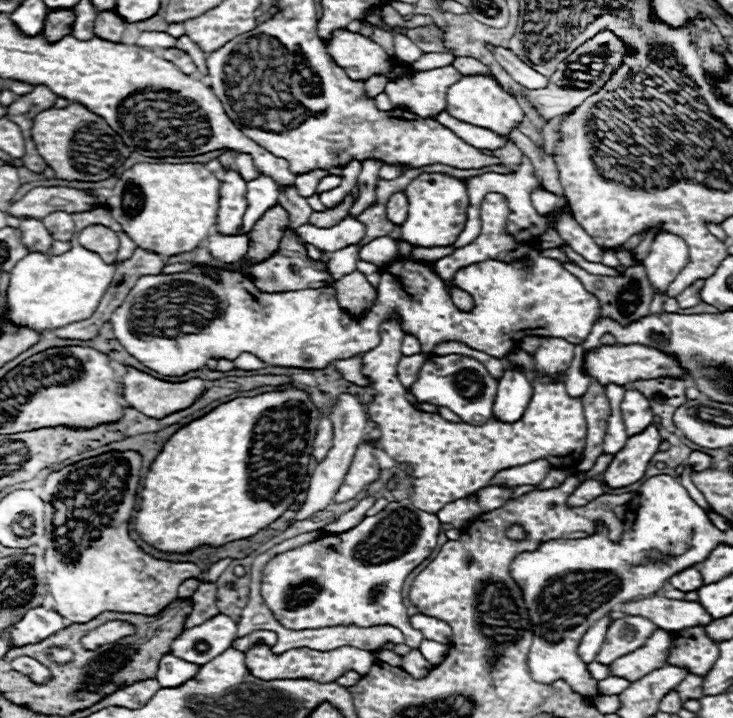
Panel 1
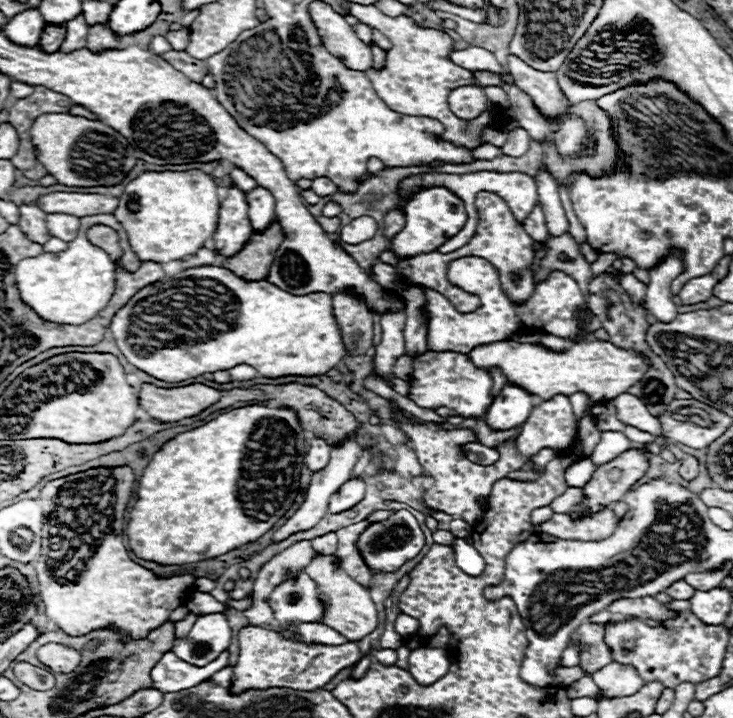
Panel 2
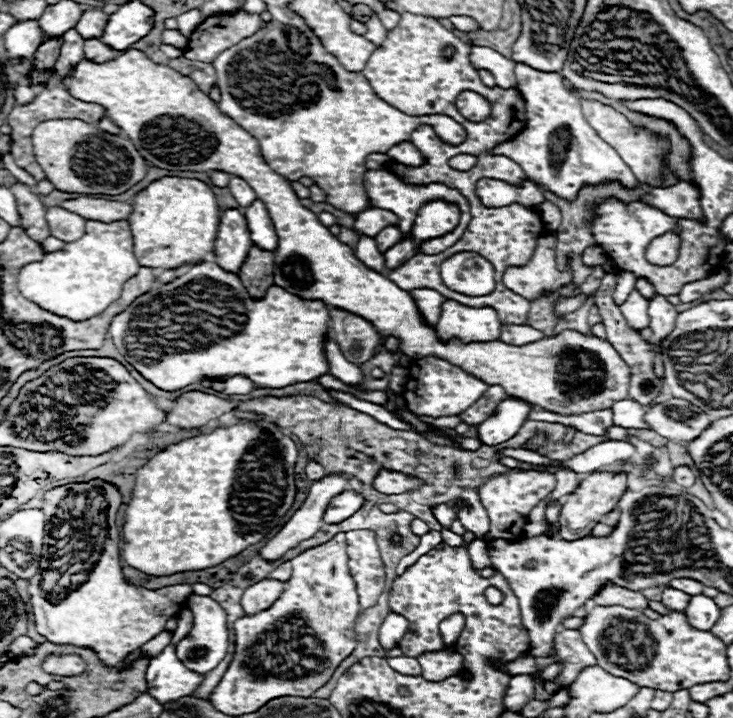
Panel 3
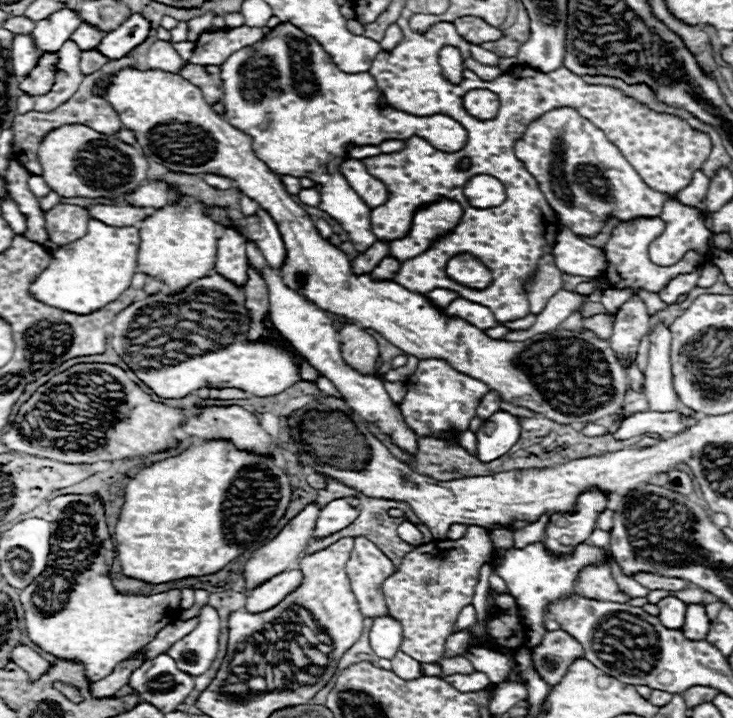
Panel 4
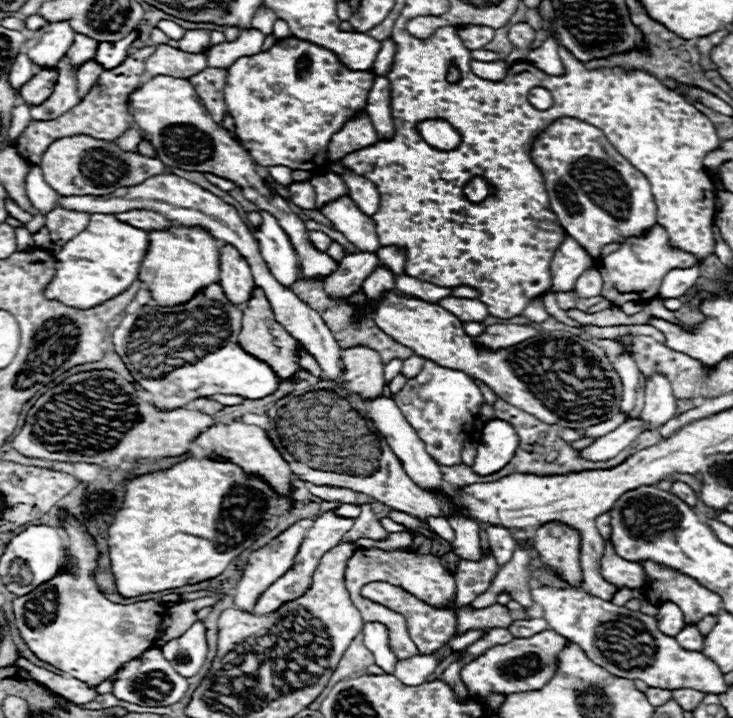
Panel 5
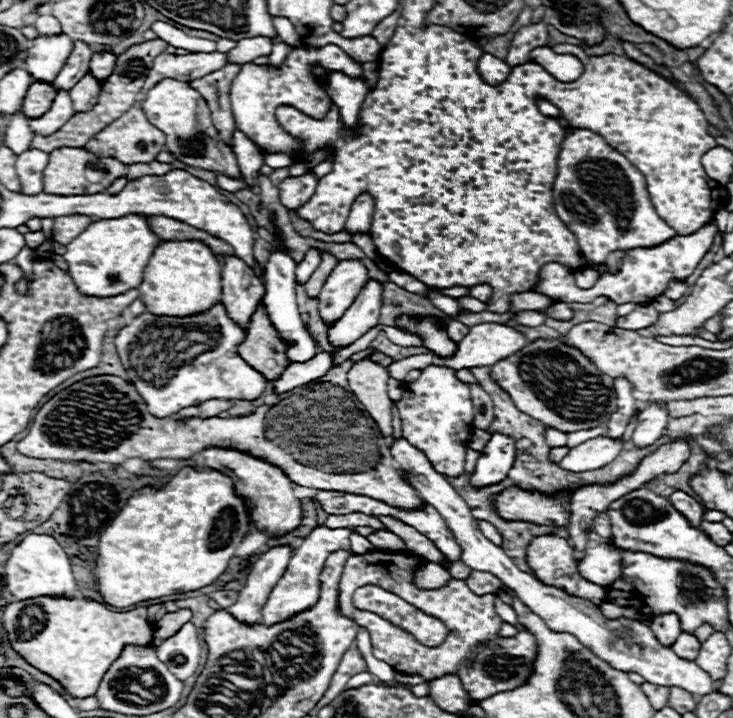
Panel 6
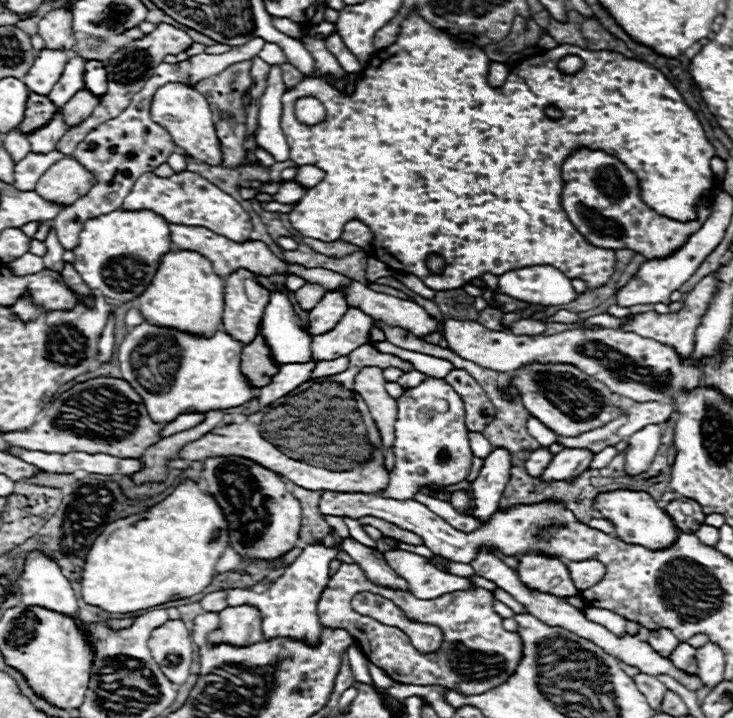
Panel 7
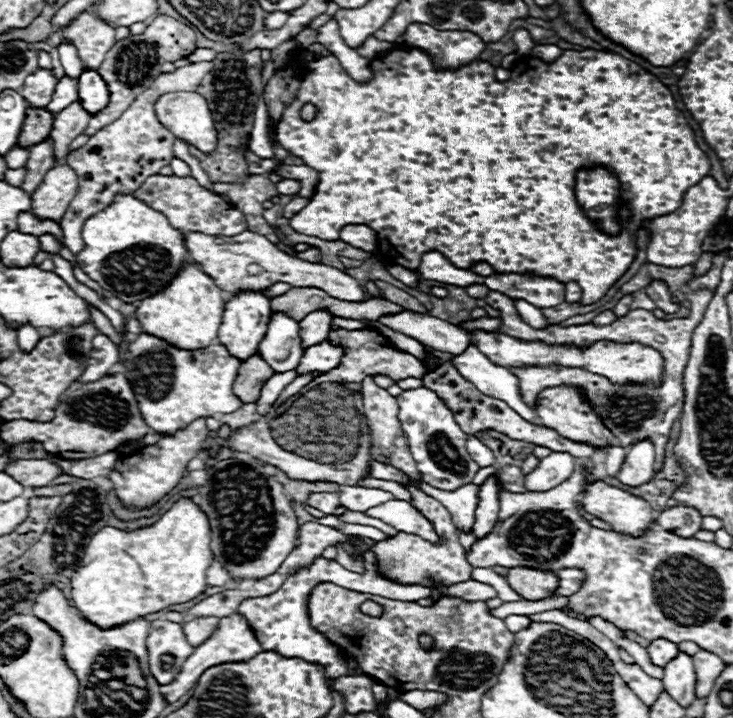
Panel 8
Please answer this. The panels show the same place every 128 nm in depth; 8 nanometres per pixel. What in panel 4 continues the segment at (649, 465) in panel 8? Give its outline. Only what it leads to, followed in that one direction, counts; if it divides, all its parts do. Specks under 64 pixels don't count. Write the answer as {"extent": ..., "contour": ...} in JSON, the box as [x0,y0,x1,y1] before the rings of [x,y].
{"extent":[644,324,680,412],"contour":[[[658,324],[650,332],[650,360],[646,368],[644,394],[650,412],[672,412],[678,410],[680,398],[672,384],[672,362],[670,362],[670,330]]]}

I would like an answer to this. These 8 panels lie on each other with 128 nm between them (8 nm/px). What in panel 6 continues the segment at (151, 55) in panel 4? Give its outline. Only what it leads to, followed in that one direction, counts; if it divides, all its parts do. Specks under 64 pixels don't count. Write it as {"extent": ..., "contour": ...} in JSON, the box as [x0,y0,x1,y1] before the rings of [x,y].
{"extent":[142,52,228,94],"contour":[[[196,52],[196,54],[186,54],[186,56],[174,56],[174,54],[162,54],[154,60],[142,94],[146,94],[154,84],[158,84],[164,78],[174,78],[174,80],[198,80],[214,70],[224,68],[228,62],[228,56],[222,52]]]}

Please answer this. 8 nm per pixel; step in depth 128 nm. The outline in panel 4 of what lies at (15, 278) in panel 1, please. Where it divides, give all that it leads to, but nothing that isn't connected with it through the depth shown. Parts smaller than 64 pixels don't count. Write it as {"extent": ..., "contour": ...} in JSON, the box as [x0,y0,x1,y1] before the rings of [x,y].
{"extent":[30,218,140,314],"contour":[[[90,218],[88,234],[52,252],[50,266],[34,280],[30,292],[44,304],[62,308],[74,314],[88,314],[116,300],[136,274],[140,246],[140,230],[134,226],[114,228]]]}

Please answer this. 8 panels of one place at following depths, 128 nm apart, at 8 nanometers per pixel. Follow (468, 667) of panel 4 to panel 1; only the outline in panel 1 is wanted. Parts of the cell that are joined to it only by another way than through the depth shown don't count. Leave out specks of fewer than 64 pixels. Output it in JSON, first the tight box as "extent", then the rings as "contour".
{"extent":[400,648,434,678],"contour":[[[416,648],[416,650],[410,650],[406,656],[402,656],[400,668],[406,670],[406,672],[408,672],[410,676],[414,676],[414,678],[426,678],[426,676],[432,672],[434,664],[430,664],[430,662],[422,656],[422,652]]]}

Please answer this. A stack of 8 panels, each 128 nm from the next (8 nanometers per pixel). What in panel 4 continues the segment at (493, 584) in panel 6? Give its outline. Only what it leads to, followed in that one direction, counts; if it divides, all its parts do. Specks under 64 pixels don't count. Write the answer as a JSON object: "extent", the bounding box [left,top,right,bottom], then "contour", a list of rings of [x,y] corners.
{"extent":[382,525,493,642],"contour":[[[476,525],[467,526],[466,534],[458,540],[434,540],[430,544],[422,544],[404,556],[396,574],[382,582],[382,594],[388,604],[390,616],[394,616],[402,628],[418,628],[420,642],[428,642],[428,610],[460,610],[460,606],[472,604],[474,588],[478,584],[478,570],[482,564],[491,563],[493,559],[493,544],[489,531]]]}

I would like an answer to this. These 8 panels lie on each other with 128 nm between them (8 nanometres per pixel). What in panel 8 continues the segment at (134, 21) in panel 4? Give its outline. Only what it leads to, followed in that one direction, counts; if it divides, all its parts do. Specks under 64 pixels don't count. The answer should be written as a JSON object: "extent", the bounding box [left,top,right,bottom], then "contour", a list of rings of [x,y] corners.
{"extent":[78,72,110,114],"contour":[[[82,72],[78,78],[78,100],[88,114],[98,114],[108,106],[110,92],[98,72]]]}

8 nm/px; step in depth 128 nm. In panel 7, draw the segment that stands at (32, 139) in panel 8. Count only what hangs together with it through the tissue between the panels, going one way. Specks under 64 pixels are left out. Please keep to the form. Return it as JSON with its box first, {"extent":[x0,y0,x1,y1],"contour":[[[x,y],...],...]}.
{"extent":[20,92,58,134],"contour":[[[30,92],[28,102],[26,102],[26,116],[20,124],[20,132],[32,134],[34,130],[42,128],[44,124],[48,124],[52,120],[56,110],[58,108],[54,104],[50,104],[50,100],[46,96],[34,96],[34,92]]]}

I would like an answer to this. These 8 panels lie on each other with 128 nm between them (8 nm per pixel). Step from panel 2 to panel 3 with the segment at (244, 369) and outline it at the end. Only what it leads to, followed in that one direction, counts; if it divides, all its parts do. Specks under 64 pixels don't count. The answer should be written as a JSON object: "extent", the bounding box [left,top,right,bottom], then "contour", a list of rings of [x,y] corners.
{"extent":[224,376,254,394],"contour":[[[234,376],[234,378],[228,378],[228,380],[226,380],[224,392],[226,392],[226,394],[248,394],[252,388],[254,388],[254,384],[252,384],[248,378]]]}

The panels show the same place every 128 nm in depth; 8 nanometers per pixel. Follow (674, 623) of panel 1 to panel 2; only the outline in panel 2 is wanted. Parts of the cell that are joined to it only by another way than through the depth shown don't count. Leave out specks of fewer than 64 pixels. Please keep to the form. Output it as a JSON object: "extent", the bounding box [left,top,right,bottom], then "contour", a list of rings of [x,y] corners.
{"extent":[608,596,674,620],"contour":[[[646,596],[646,598],[618,598],[614,600],[608,608],[608,612],[614,614],[624,614],[624,616],[642,616],[644,620],[654,618],[654,620],[666,620],[666,616],[674,616],[672,610],[666,610],[664,604],[658,600]]]}

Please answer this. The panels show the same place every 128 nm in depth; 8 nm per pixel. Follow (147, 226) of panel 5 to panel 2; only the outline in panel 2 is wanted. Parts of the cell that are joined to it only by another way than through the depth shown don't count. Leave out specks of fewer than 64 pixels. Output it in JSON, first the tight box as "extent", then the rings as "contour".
{"extent":[36,192,118,218],"contour":[[[52,192],[36,202],[46,214],[50,212],[70,212],[78,218],[96,214],[114,214],[118,208],[118,198],[108,198],[100,194],[80,194],[80,192]]]}

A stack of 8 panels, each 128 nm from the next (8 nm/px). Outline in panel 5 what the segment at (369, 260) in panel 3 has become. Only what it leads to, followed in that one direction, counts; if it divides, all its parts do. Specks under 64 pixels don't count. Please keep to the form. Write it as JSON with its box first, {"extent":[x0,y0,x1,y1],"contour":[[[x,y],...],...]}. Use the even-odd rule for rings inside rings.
{"extent":[224,36,460,252],"contour":[[[292,36],[278,40],[278,44],[268,52],[244,56],[242,60],[234,62],[228,68],[224,100],[228,104],[228,114],[234,118],[238,138],[260,166],[280,164],[292,170],[308,170],[316,174],[326,162],[326,156],[318,152],[326,152],[330,136],[338,132],[338,128],[342,128],[342,124],[354,116],[354,112],[366,108],[372,82],[372,72],[350,70],[338,60],[334,52]],[[424,120],[418,124],[418,130],[422,132],[422,138],[434,148],[450,150],[460,144],[460,134],[446,120]],[[344,196],[342,200],[326,204],[322,214],[340,230],[358,250],[362,252],[376,252],[380,248],[378,236],[374,230],[374,220],[364,216],[352,198]]]}

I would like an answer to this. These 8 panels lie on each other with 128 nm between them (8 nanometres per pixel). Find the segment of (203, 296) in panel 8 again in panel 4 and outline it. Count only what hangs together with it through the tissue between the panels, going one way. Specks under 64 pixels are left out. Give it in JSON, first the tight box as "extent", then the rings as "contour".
{"extent":[138,198,220,294],"contour":[[[182,198],[180,204],[156,210],[154,216],[148,216],[138,226],[142,236],[142,246],[138,252],[138,272],[162,280],[170,294],[184,290],[192,280],[208,276],[214,270],[220,226],[204,216],[202,208],[202,202]]]}

